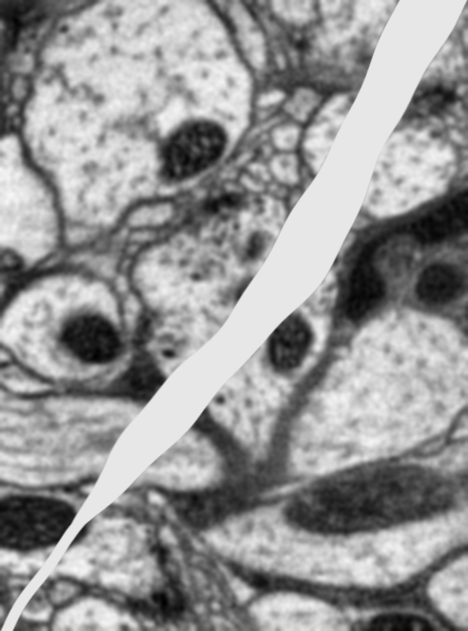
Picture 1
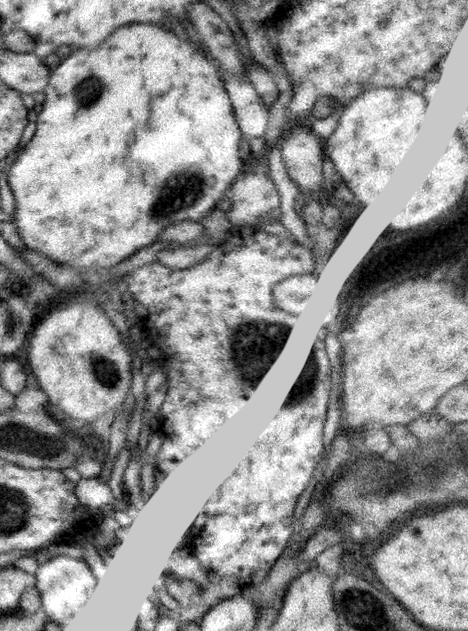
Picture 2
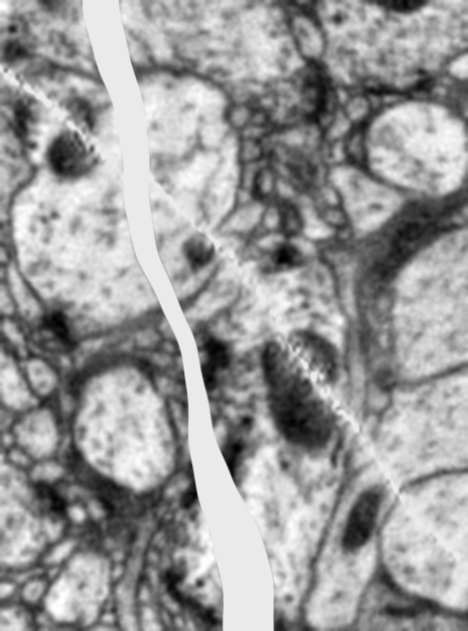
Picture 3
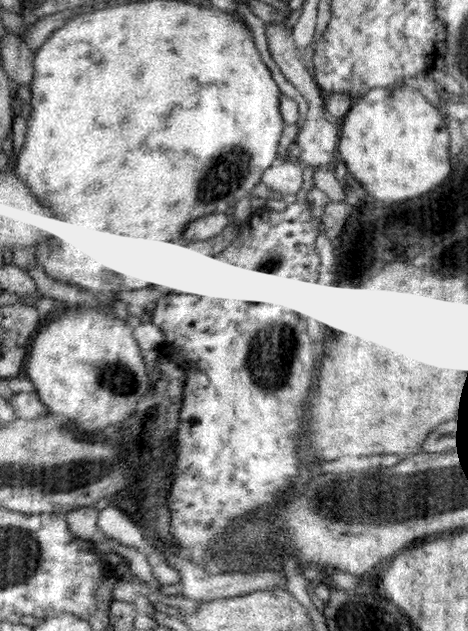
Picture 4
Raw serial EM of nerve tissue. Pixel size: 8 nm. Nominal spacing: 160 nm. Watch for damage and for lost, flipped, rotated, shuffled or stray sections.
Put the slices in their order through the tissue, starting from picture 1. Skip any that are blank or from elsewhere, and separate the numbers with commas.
1, 4, 2, 3

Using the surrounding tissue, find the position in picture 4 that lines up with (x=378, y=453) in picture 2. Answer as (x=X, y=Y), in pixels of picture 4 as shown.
(x=374, y=476)

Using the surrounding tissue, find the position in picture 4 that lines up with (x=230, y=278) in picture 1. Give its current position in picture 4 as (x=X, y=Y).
(x=247, y=308)

